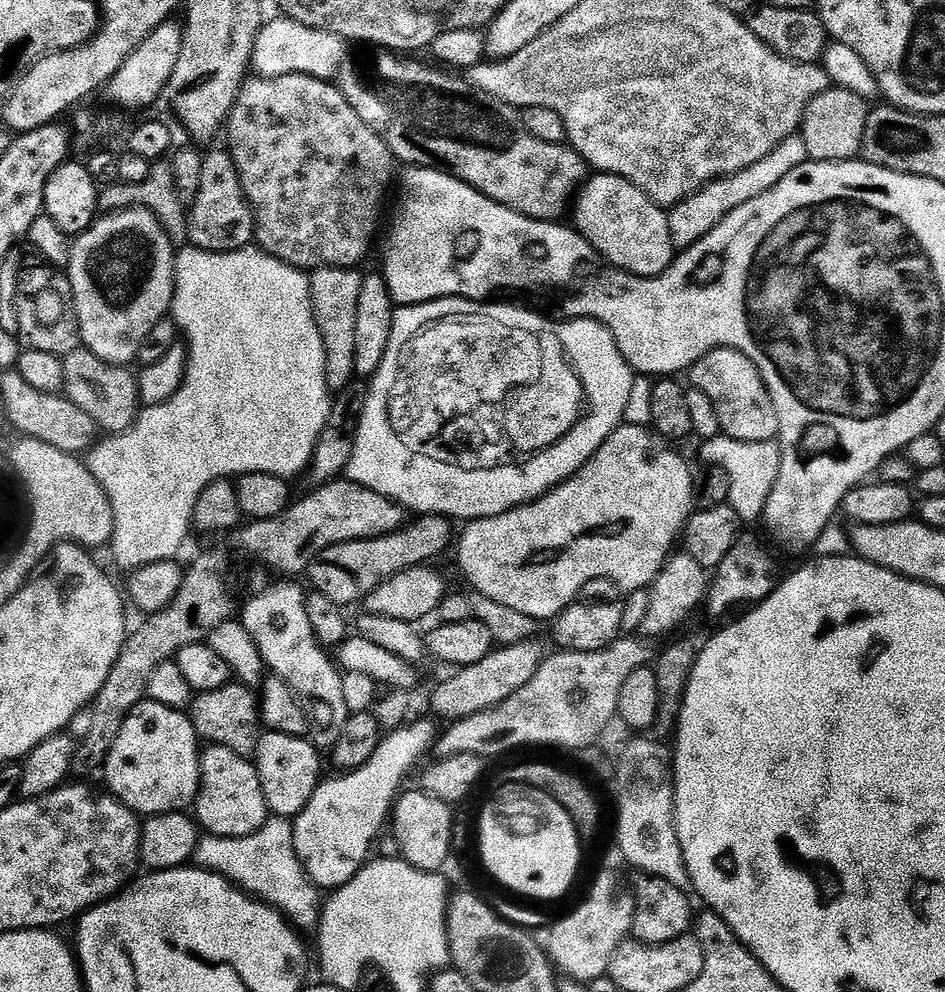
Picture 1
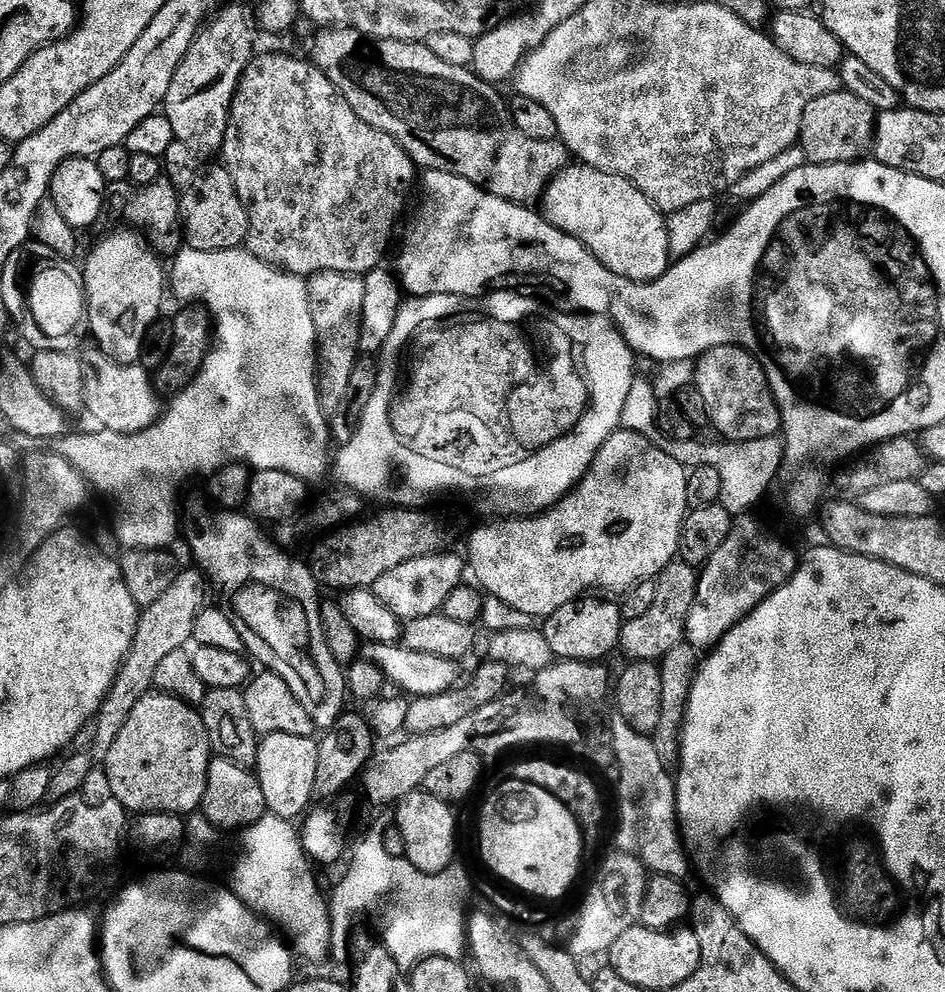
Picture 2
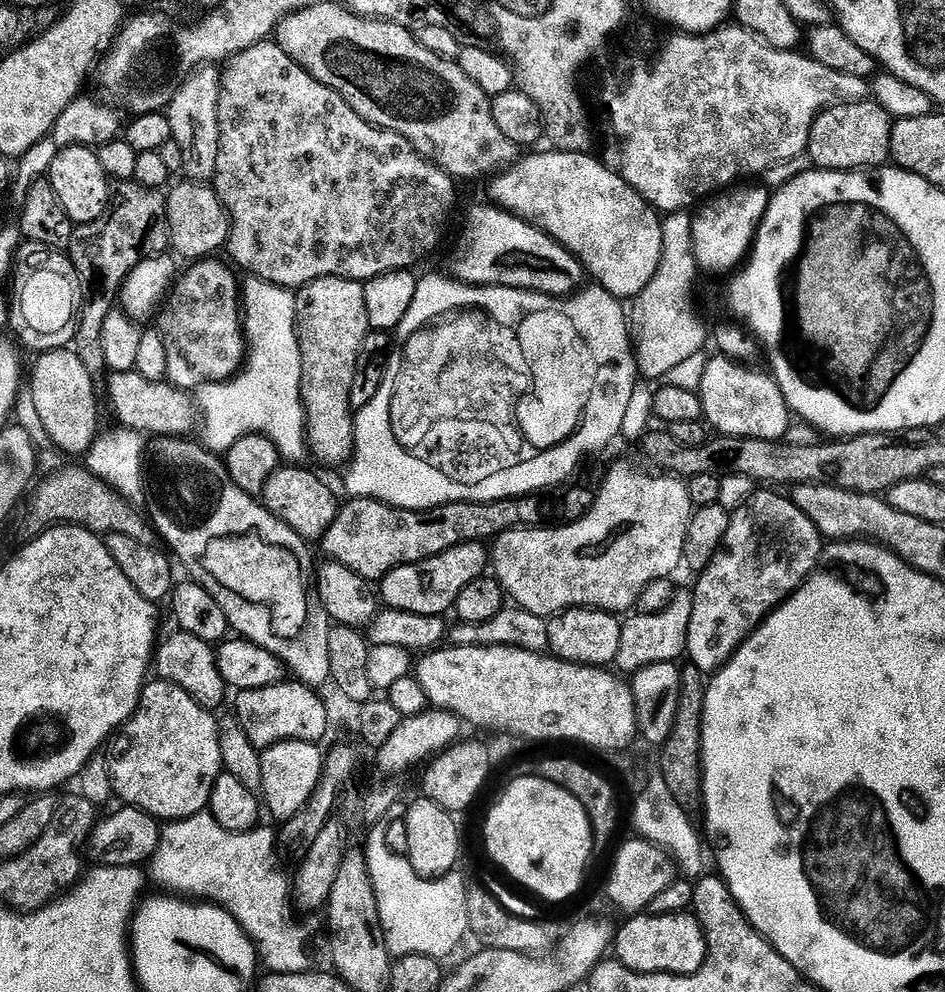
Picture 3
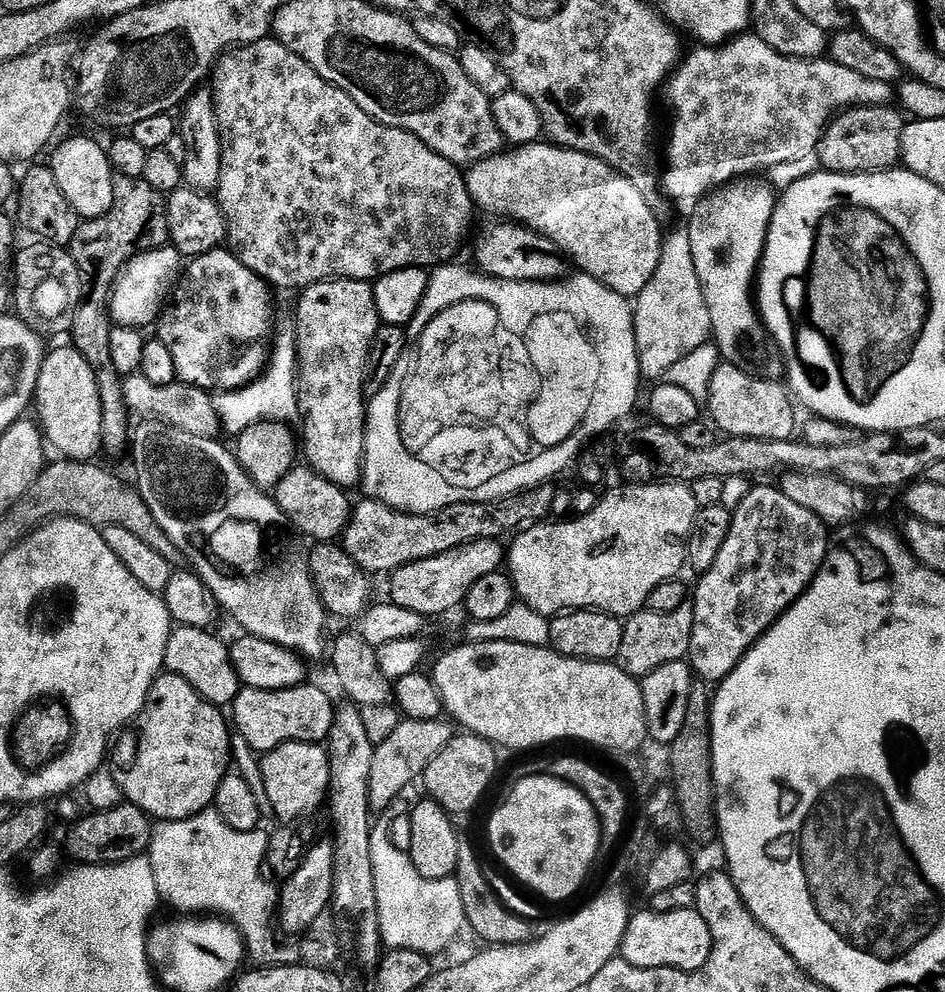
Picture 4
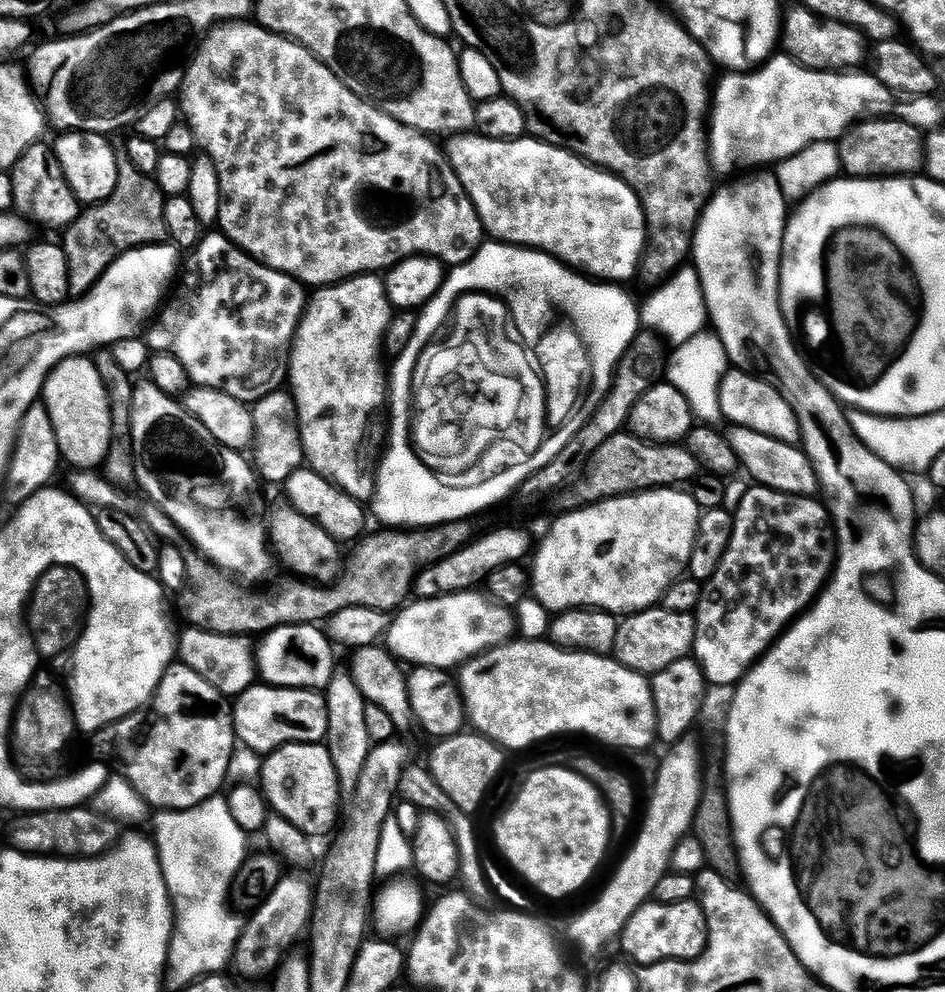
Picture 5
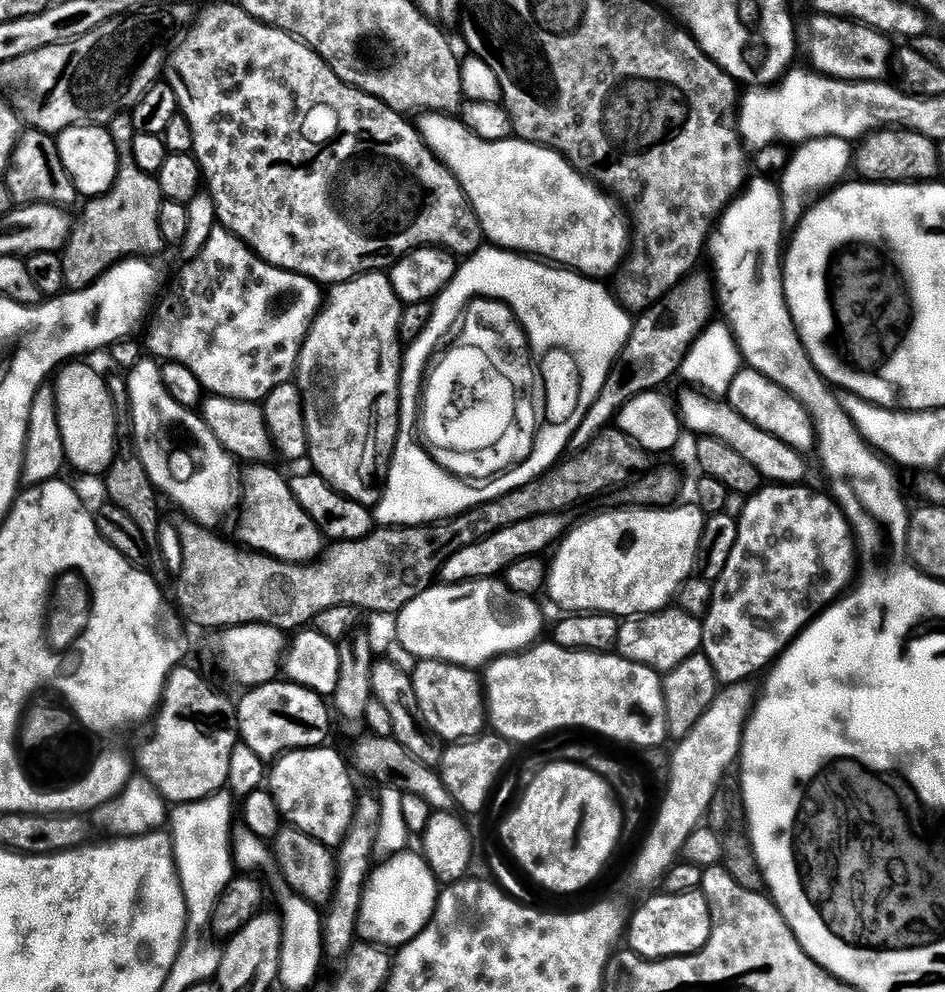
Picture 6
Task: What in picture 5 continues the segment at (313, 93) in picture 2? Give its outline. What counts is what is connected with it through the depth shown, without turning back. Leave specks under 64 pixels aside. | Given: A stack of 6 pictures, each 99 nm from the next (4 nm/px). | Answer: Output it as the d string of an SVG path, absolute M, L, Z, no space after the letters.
M255 22L221 24L199 41L184 74L183 96L182 112L186 123L191 126L203 153L212 159L218 170L222 197L219 231L237 244L246 255L254 257L268 268L293 276L305 286L327 286L341 284L343 280L351 280L353 276L387 273L389 268L412 256L431 256L445 266L459 266L471 260L480 245L485 243L484 223L480 221L474 202L464 193L462 182L441 145L439 148L435 139L423 132L416 132L410 126L399 124L381 108L375 108L373 104L367 104L365 100L358 98L358 94L351 92L315 54L307 52L295 40L267 32Z

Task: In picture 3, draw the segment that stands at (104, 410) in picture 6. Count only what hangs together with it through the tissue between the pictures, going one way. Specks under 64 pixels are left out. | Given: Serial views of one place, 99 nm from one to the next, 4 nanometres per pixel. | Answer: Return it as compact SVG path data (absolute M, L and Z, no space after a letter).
M56 348L53 352L44 352L32 368L32 408L36 411L45 434L64 452L87 453L101 431L100 408L96 405L96 384L92 380L95 380L93 373L82 366L82 358L78 358L75 350L68 349L67 352L64 348Z

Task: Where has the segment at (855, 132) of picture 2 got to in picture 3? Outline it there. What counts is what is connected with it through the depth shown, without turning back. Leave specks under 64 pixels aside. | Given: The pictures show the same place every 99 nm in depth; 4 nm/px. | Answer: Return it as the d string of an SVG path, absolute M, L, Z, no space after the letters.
M871 98L849 104L833 104L818 114L810 130L807 157L817 169L825 172L858 172L882 168L892 154L894 118Z

